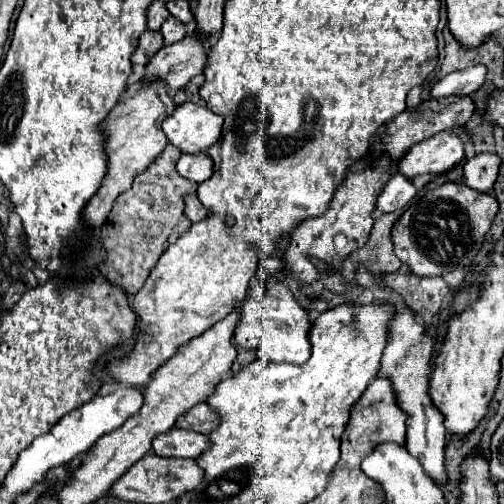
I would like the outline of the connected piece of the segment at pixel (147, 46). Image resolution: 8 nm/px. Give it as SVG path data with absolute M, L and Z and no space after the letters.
M145 31L139 37L139 45L131 57L135 65L147 65L149 59L163 47L163 35L159 31Z

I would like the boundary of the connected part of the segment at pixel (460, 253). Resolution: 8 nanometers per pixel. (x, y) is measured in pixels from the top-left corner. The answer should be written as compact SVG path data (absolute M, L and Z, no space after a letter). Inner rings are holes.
M479 153L467 159L463 171L463 183L443 183L433 191L417 197L399 221L393 225L393 245L395 255L409 265L409 269L419 277L443 275L455 271L457 267L469 267L473 257L479 253L485 233L489 231L495 213L497 199L487 191L493 189L493 183L499 173L501 159L495 153ZM477 189L477 191L475 191ZM483 191L483 193L481 193Z

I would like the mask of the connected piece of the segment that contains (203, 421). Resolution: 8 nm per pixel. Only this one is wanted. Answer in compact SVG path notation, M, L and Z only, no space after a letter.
M199 403L197 407L191 407L175 423L175 427L179 427L179 429L191 429L191 431L197 431L203 435L209 435L217 425L219 425L219 417L215 415L215 411L211 407L207 407L207 403Z

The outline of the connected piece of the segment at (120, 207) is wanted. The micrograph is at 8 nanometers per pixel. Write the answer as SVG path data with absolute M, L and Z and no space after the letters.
M167 145L163 153L135 177L131 189L117 197L107 221L101 227L101 241L107 251L103 273L125 293L135 295L143 287L163 253L163 243L183 215L183 197L197 191L197 183L177 175L175 163L179 157L181 151L177 151L173 145Z

